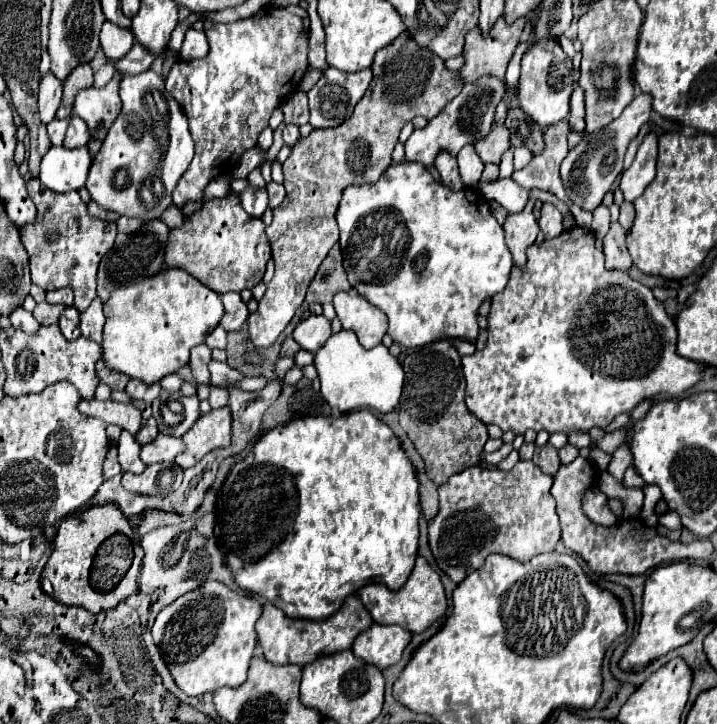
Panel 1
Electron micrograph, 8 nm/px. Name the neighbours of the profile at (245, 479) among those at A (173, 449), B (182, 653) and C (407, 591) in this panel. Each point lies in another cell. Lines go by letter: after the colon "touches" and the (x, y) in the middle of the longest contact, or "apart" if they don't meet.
A: apart
B: touches (258, 596)
C: touches (389, 587)

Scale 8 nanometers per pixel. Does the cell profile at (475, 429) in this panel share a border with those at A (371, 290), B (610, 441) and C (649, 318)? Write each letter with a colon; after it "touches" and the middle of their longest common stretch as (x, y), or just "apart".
A: touches (421, 346)
B: apart
C: touches (467, 406)

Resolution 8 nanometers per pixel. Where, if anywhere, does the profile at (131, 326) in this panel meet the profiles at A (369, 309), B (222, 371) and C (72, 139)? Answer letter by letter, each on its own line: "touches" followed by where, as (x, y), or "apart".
A: apart
B: apart
C: apart

